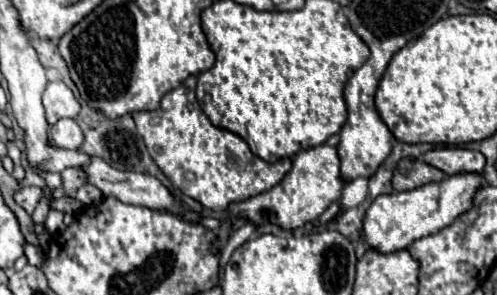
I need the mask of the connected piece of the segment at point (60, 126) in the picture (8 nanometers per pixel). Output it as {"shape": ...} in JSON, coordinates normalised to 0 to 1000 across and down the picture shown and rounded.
{"shape":[[[149,400],[117,407],[109,427],[101,427],[97,461],[117,502],[133,502],[133,508],[161,508],[161,488],[169,481],[165,441]]]}

